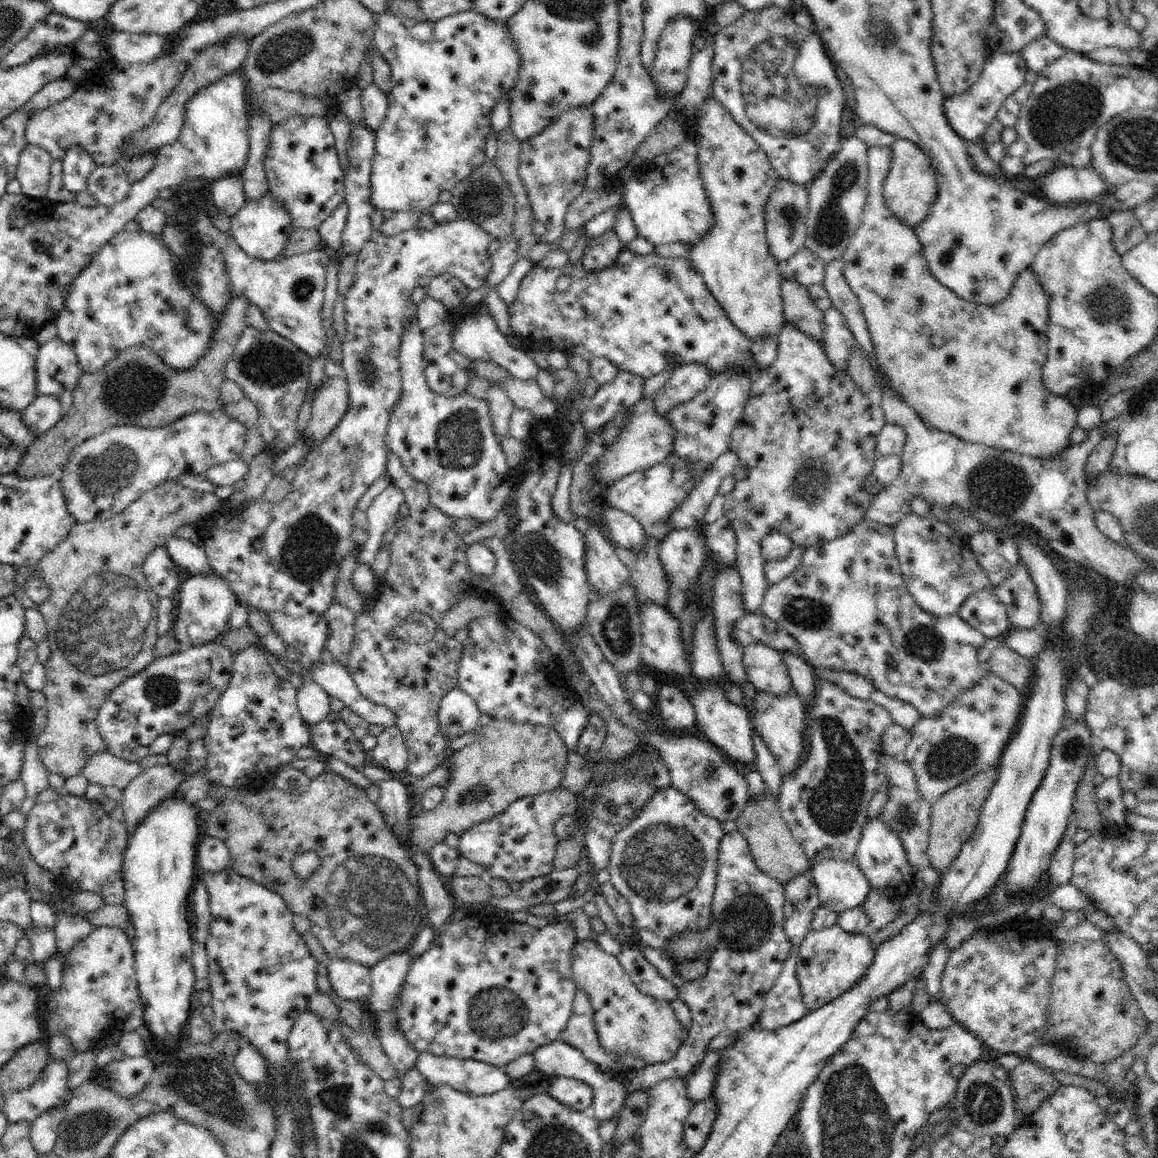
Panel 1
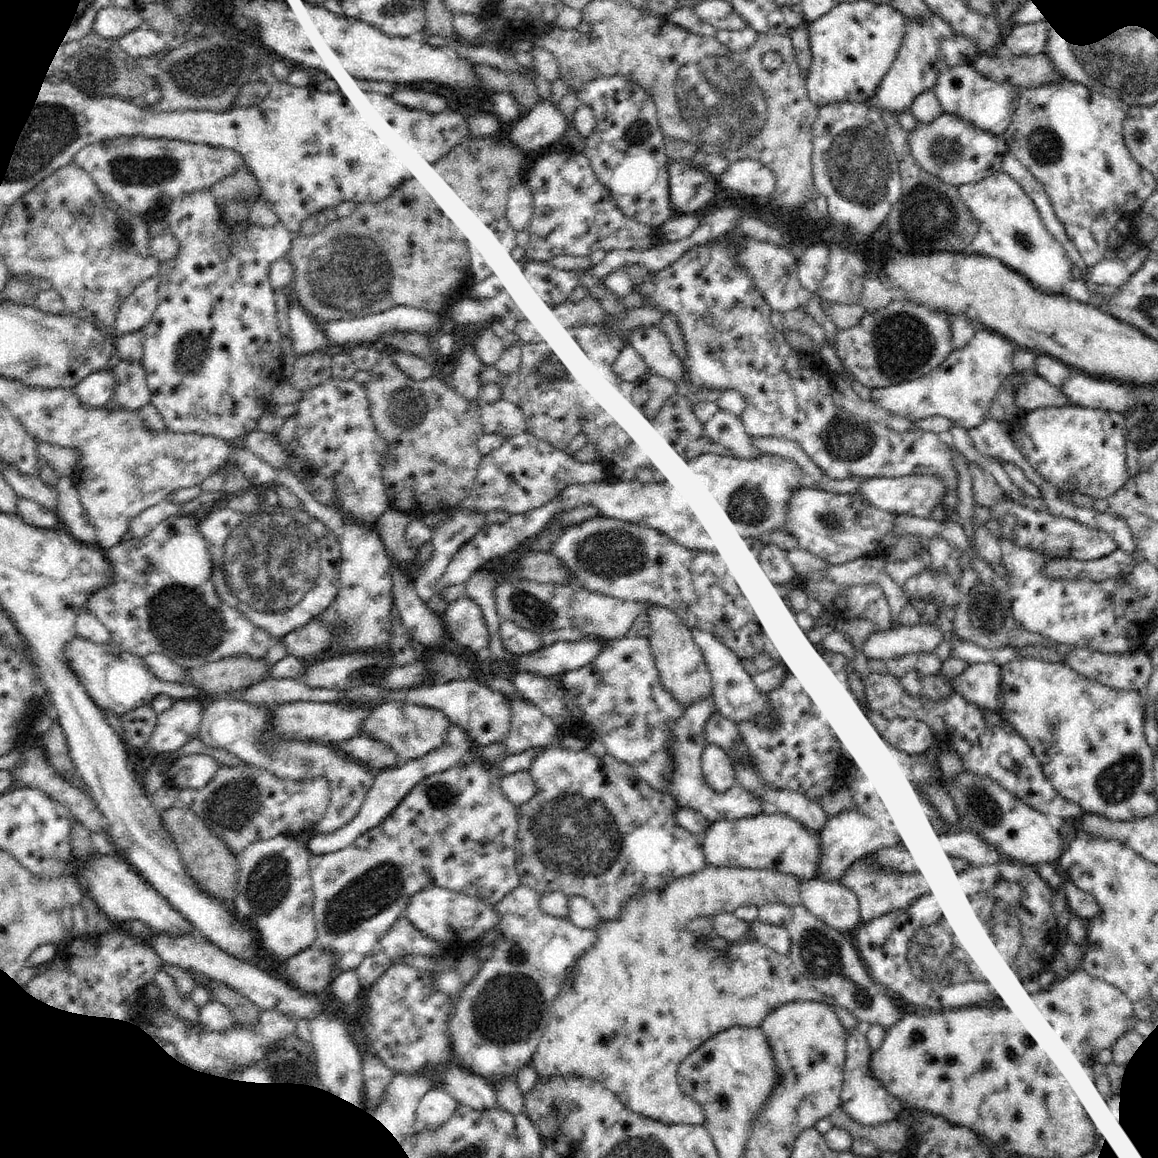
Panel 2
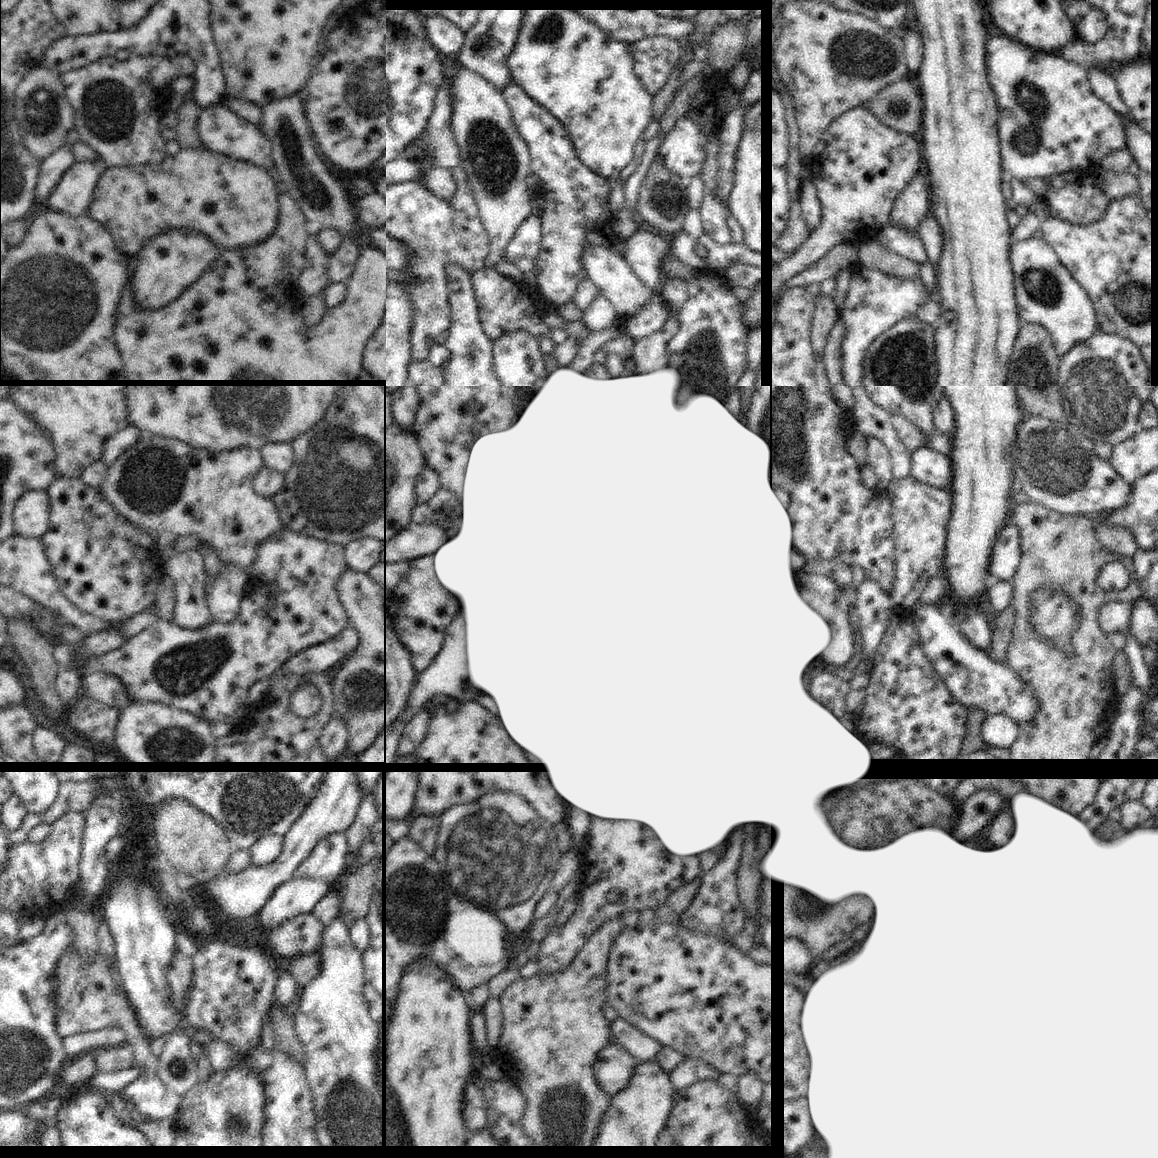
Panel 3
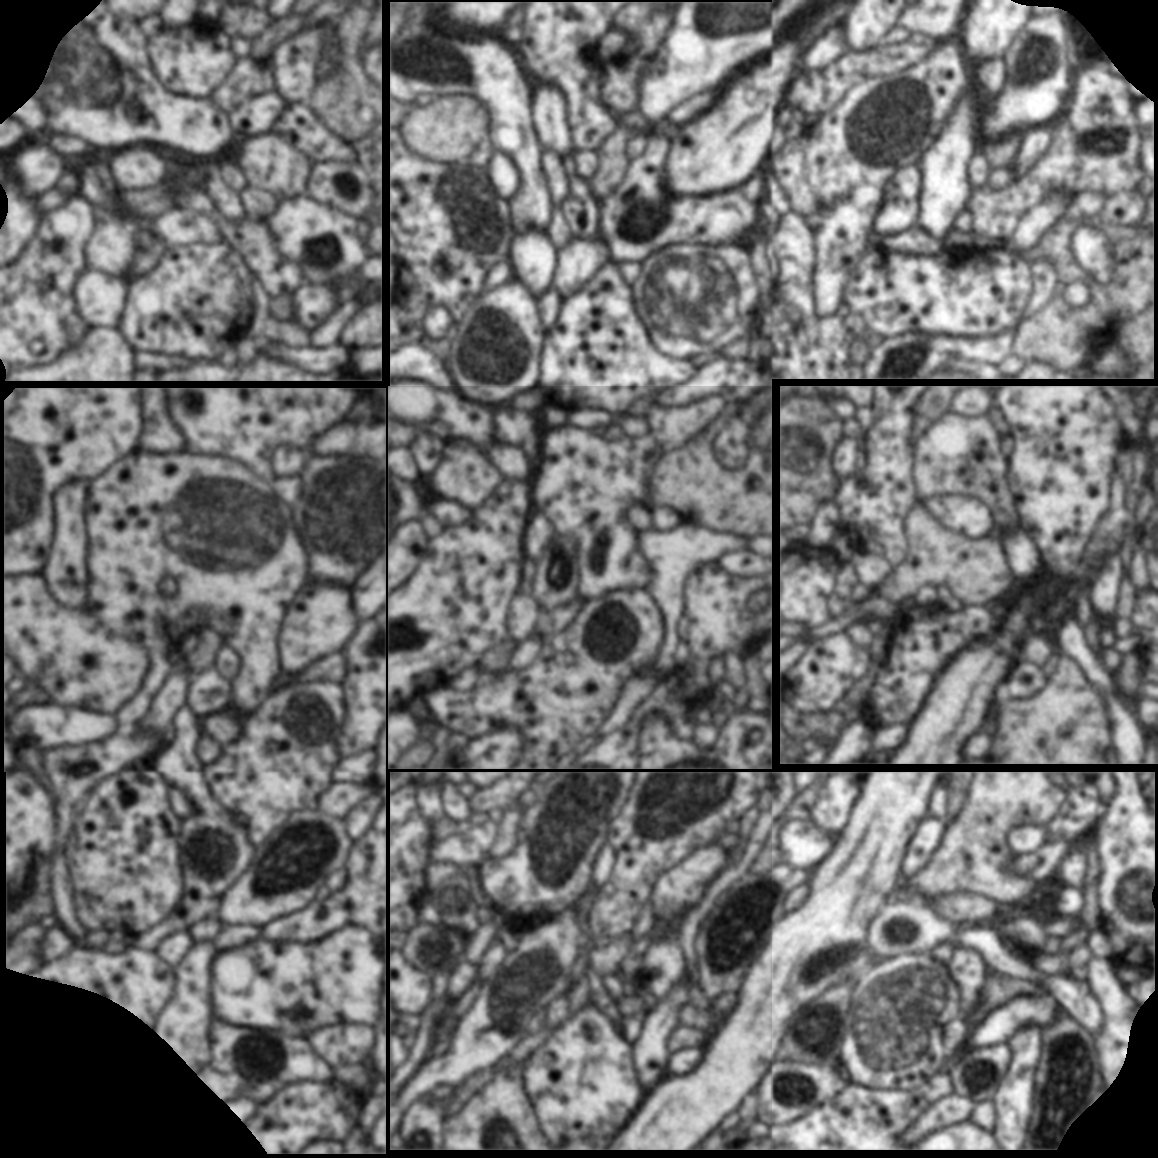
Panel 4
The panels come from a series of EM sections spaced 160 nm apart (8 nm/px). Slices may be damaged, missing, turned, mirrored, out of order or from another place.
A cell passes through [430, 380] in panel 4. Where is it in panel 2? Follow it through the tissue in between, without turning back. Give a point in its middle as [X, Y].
[389, 788]

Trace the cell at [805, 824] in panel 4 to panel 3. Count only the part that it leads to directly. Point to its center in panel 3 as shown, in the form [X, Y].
[928, 468]

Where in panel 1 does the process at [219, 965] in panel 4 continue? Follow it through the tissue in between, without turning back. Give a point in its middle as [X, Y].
[568, 34]

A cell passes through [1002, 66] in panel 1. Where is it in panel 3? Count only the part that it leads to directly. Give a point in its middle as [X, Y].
[219, 130]

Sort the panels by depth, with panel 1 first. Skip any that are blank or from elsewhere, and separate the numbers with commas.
1, 2, 3, 4

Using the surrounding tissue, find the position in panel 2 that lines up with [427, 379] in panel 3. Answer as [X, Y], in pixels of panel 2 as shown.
[715, 792]

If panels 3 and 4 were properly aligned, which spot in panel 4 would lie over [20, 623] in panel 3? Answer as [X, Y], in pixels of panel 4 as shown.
[158, 203]

